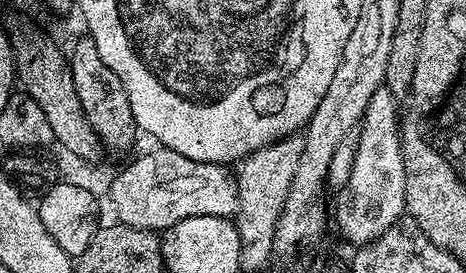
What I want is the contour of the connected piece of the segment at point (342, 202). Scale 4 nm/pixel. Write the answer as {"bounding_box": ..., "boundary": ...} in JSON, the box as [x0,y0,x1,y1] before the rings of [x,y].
{"bounding_box":[337,87,406,247],"boundary":[[[382,87],[371,95],[371,103],[367,103],[367,111],[361,118],[360,133],[349,178],[337,197],[337,229],[353,247],[371,243],[406,212],[399,99],[391,90]]]}

